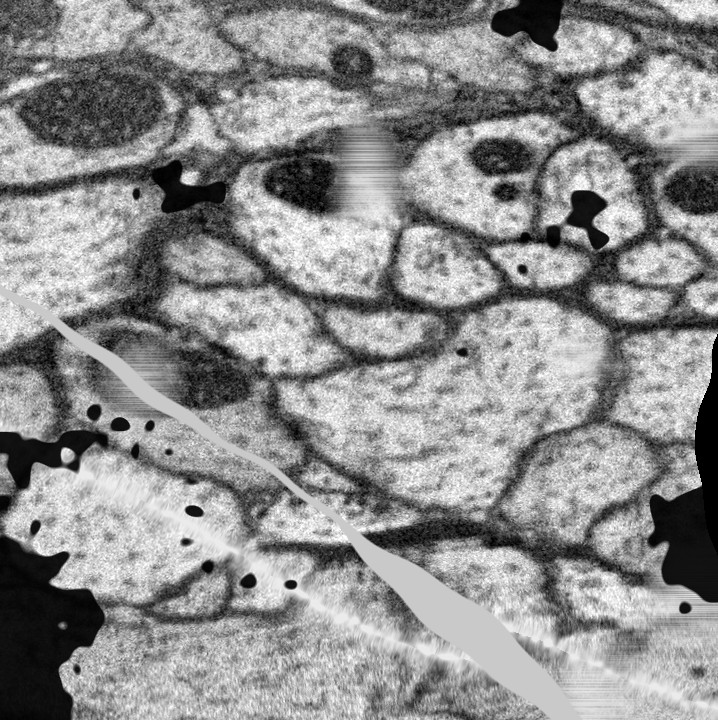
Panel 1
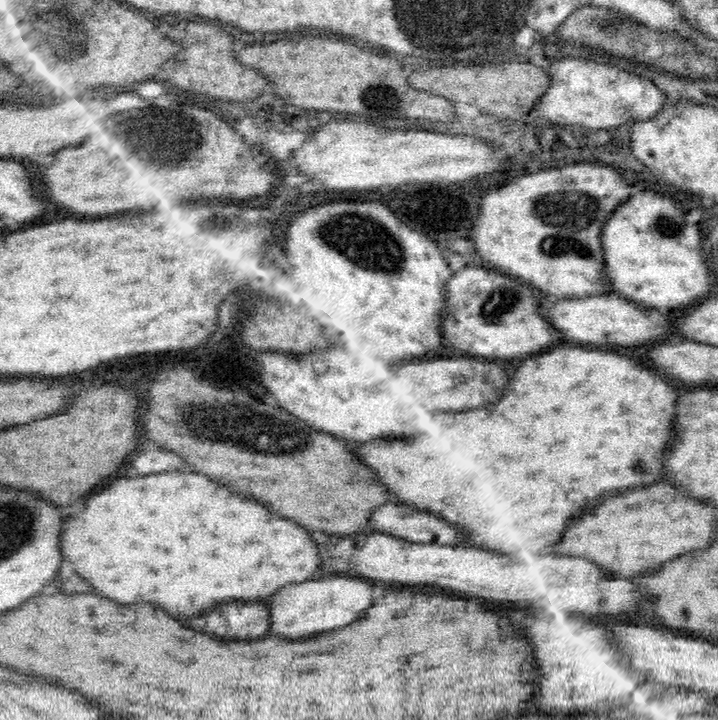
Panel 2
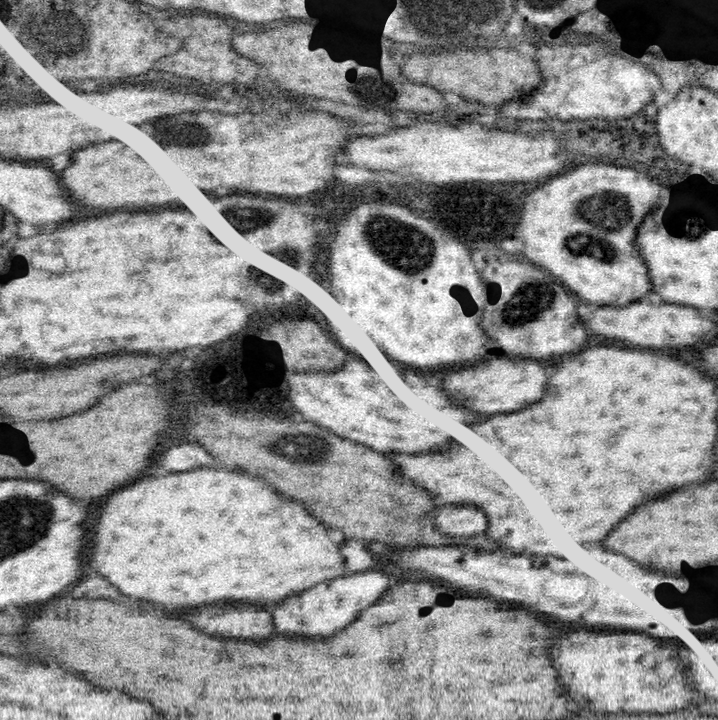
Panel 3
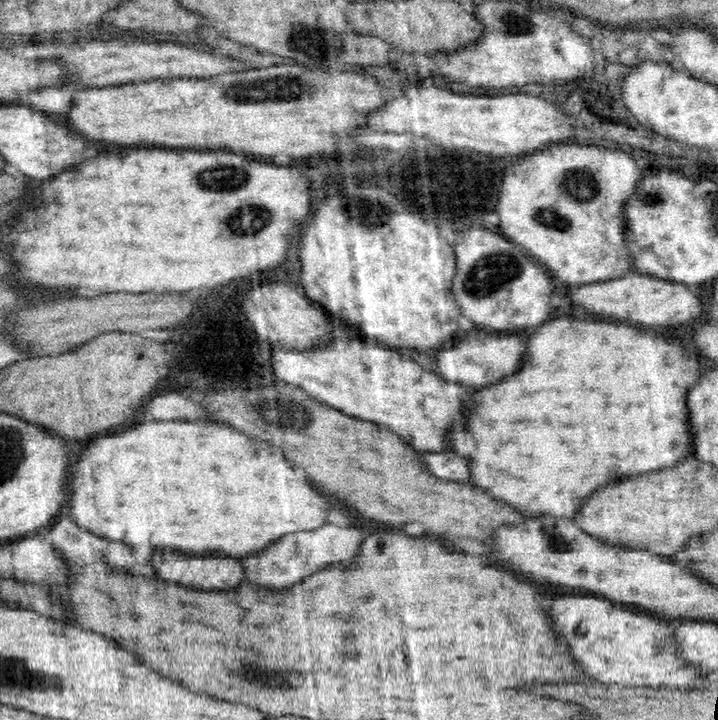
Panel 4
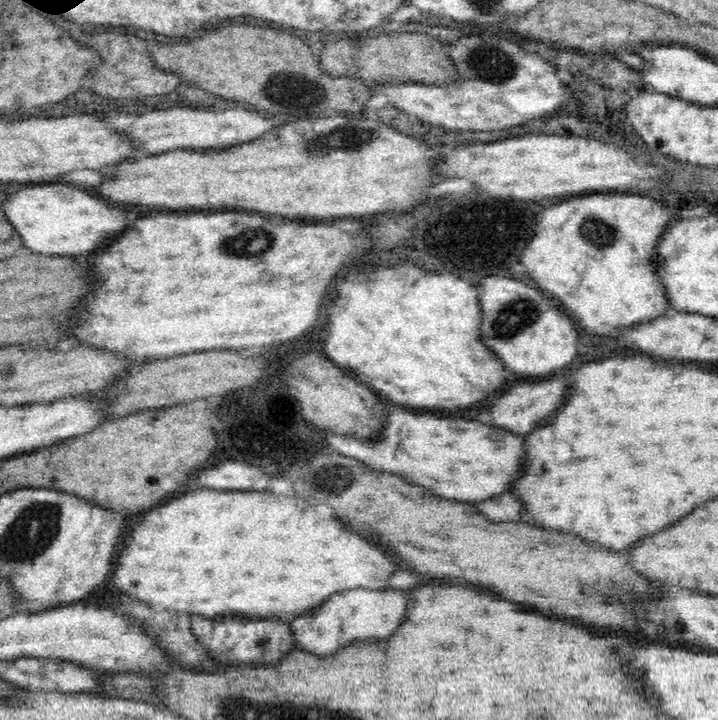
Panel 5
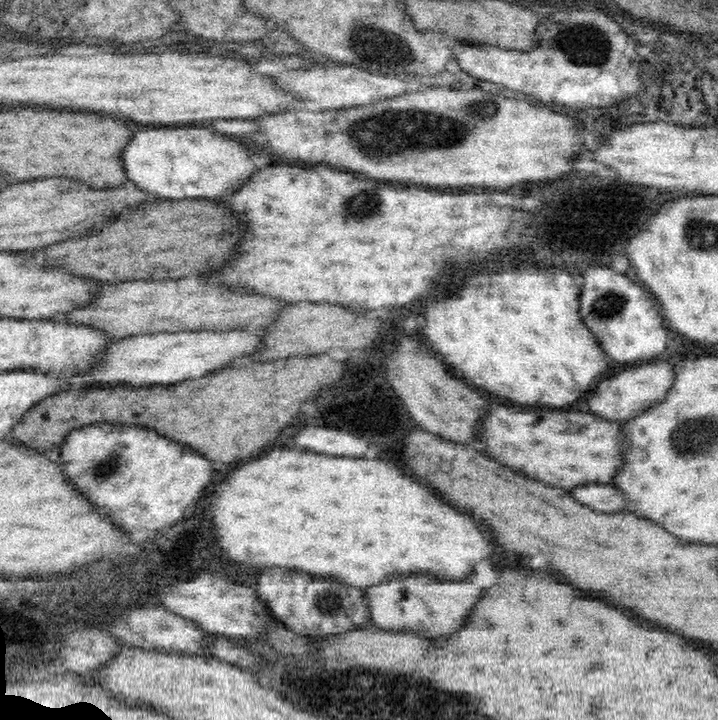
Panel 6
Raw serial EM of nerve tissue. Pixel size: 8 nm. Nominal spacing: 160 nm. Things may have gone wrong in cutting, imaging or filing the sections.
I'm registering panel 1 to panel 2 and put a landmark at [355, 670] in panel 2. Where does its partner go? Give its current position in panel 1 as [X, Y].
[332, 639]

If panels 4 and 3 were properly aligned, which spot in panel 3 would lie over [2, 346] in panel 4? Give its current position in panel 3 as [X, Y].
[43, 405]

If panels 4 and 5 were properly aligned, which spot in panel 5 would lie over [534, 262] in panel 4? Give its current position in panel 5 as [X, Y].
[541, 306]

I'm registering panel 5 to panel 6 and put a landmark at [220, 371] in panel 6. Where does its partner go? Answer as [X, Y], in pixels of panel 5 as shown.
[148, 419]

